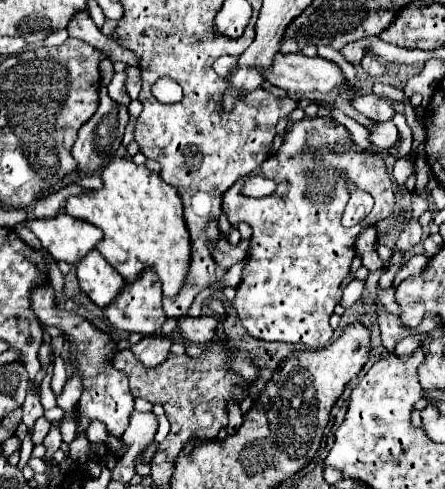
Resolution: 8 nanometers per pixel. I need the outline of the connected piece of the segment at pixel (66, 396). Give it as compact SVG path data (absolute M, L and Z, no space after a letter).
M72 374L66 380L61 395L56 398L57 405L66 412L71 412L80 399L80 394L82 394L82 382L80 382L80 378L76 374Z

